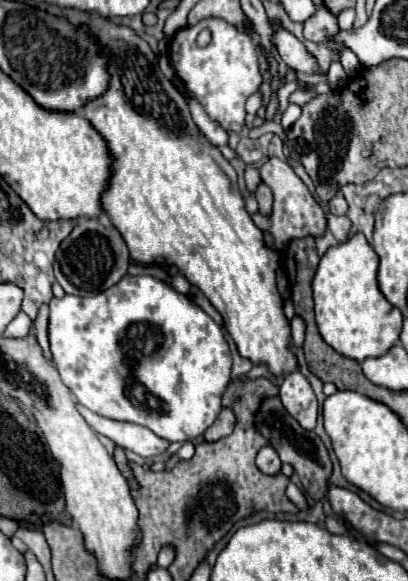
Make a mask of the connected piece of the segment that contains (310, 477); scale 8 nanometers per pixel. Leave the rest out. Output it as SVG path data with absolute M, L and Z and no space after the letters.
M270 397L264 401L264 407L256 415L256 427L272 443L272 447L276 447L282 463L290 463L294 467L294 471L298 473L306 493L314 501L324 499L328 493L328 481L332 477L332 461L330 461L328 451L326 451L324 443L320 441L320 437L314 431L302 429L298 425L298 421L284 409L280 397Z

